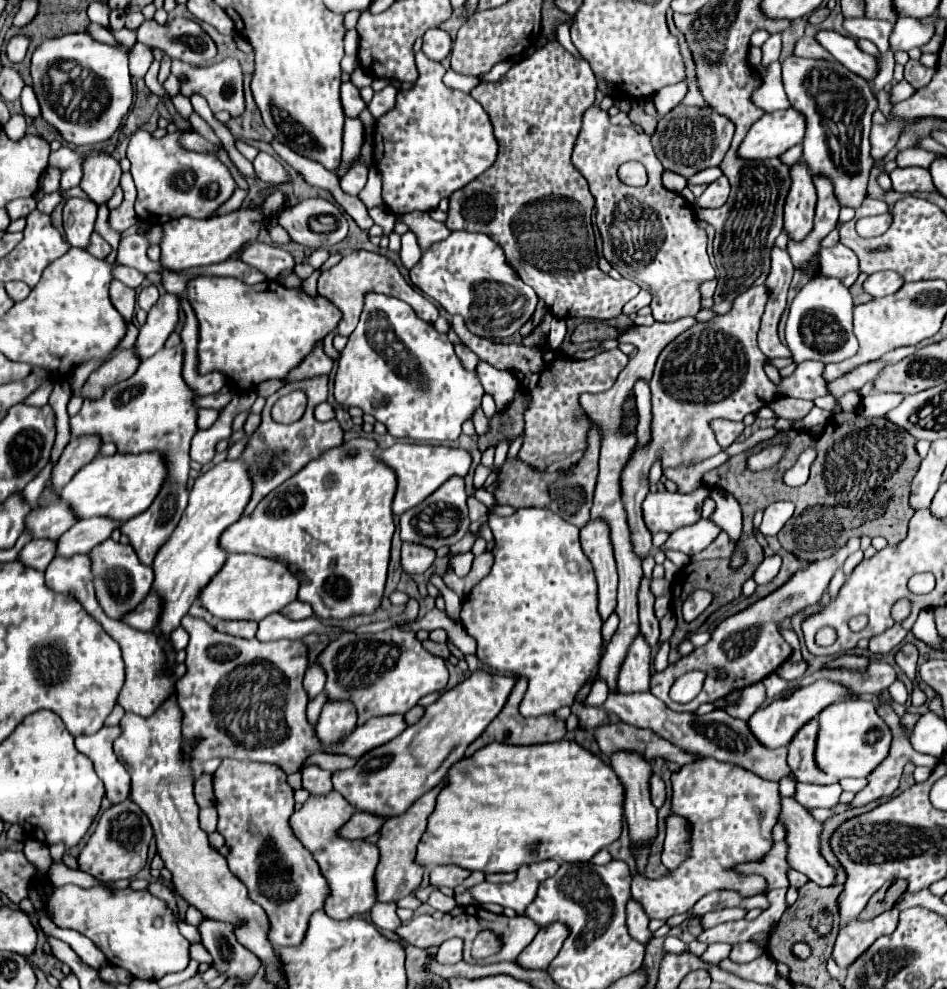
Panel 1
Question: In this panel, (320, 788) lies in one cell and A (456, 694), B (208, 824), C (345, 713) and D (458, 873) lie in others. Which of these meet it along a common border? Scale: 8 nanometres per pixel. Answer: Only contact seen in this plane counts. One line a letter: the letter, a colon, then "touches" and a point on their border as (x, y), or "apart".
A: touches (331, 781)
B: apart
C: apart
D: apart

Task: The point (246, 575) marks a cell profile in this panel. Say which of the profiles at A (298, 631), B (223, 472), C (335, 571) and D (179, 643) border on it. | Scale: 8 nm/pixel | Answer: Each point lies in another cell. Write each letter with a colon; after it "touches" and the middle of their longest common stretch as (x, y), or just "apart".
A: touches (269, 614)
B: touches (214, 576)
C: touches (277, 560)
D: apart

